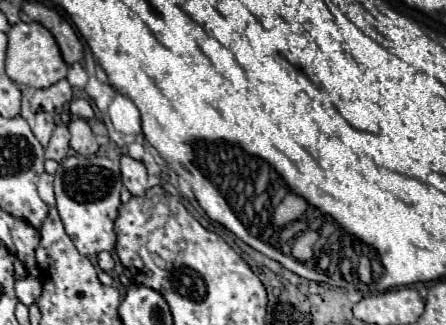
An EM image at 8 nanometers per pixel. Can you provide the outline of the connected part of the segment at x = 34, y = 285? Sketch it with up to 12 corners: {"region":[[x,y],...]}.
{"region":[[26,277],[16,283],[18,299],[30,307],[42,295],[42,281]]}

